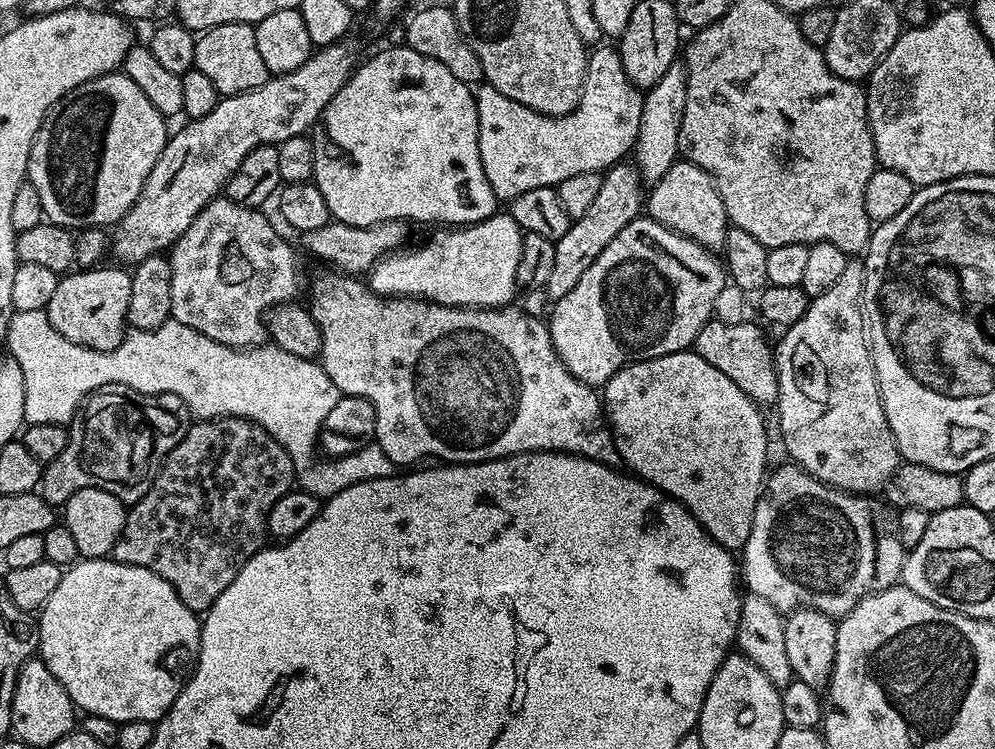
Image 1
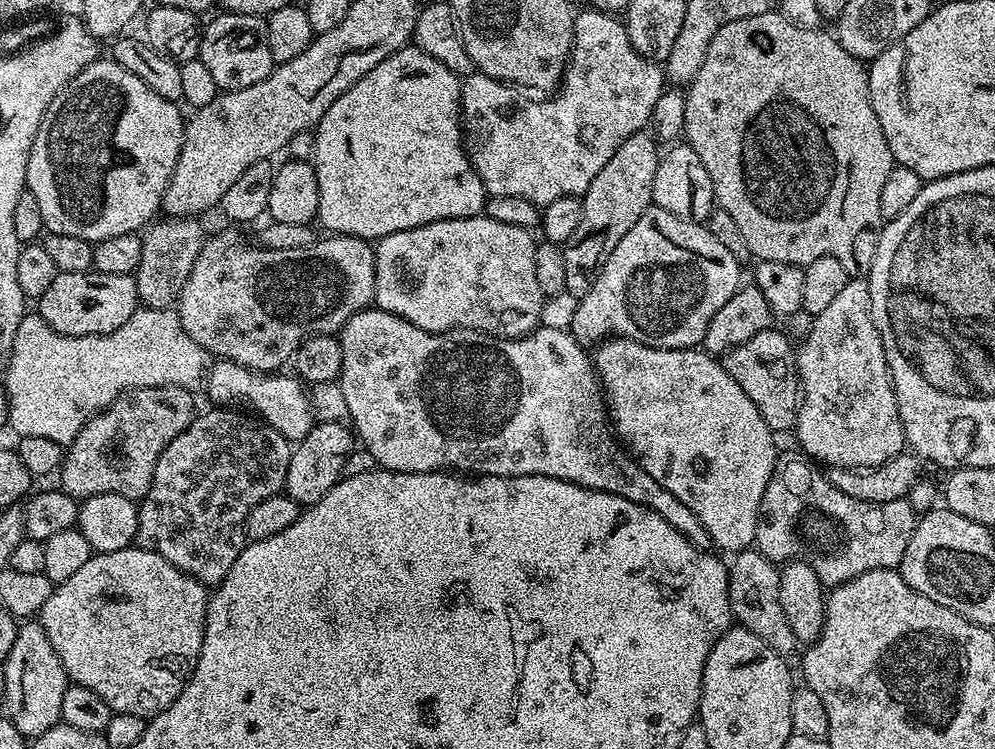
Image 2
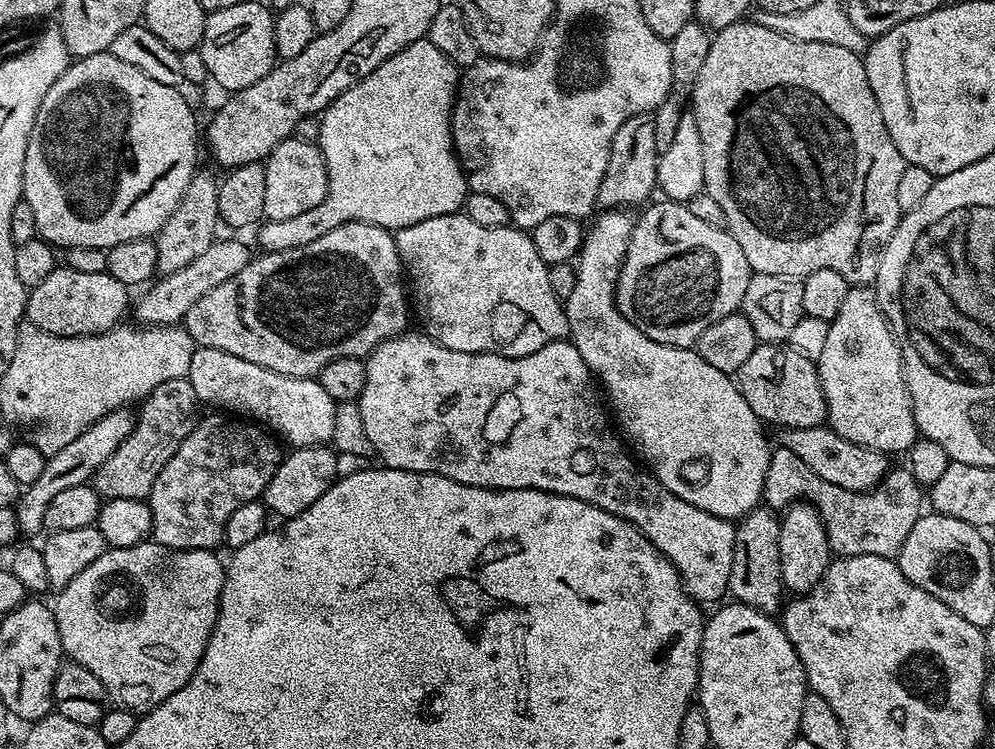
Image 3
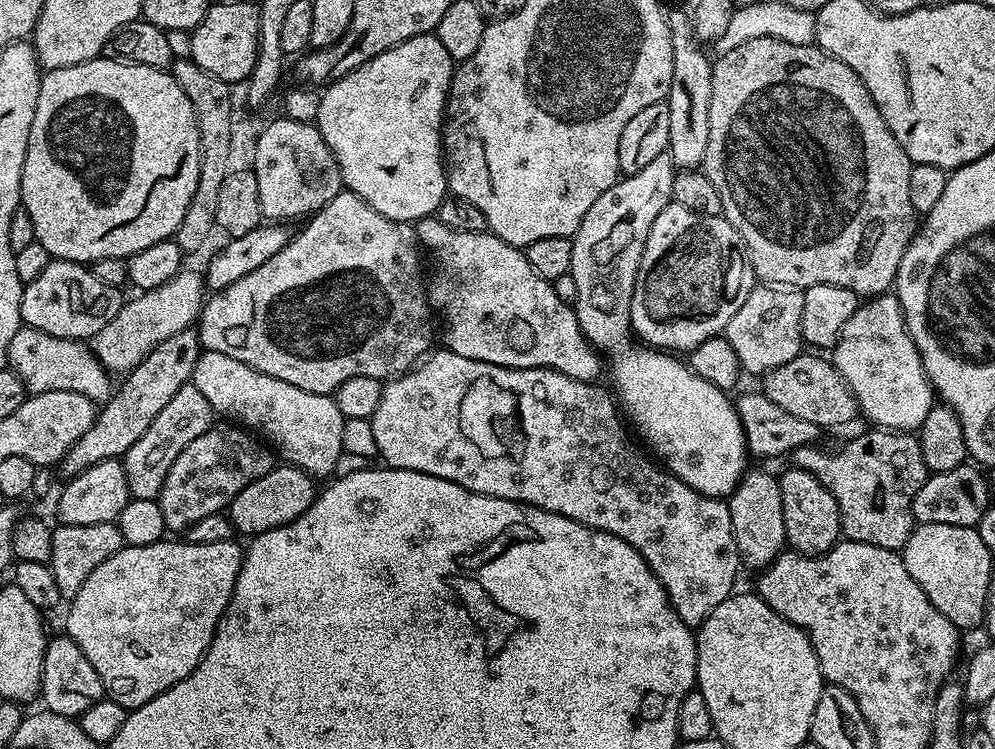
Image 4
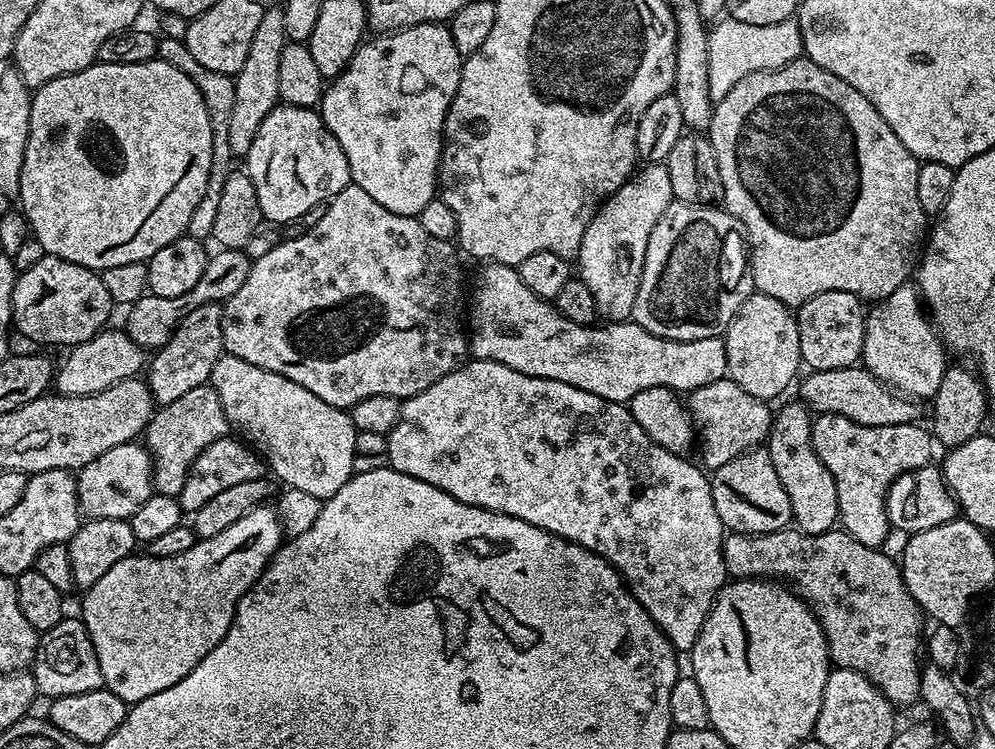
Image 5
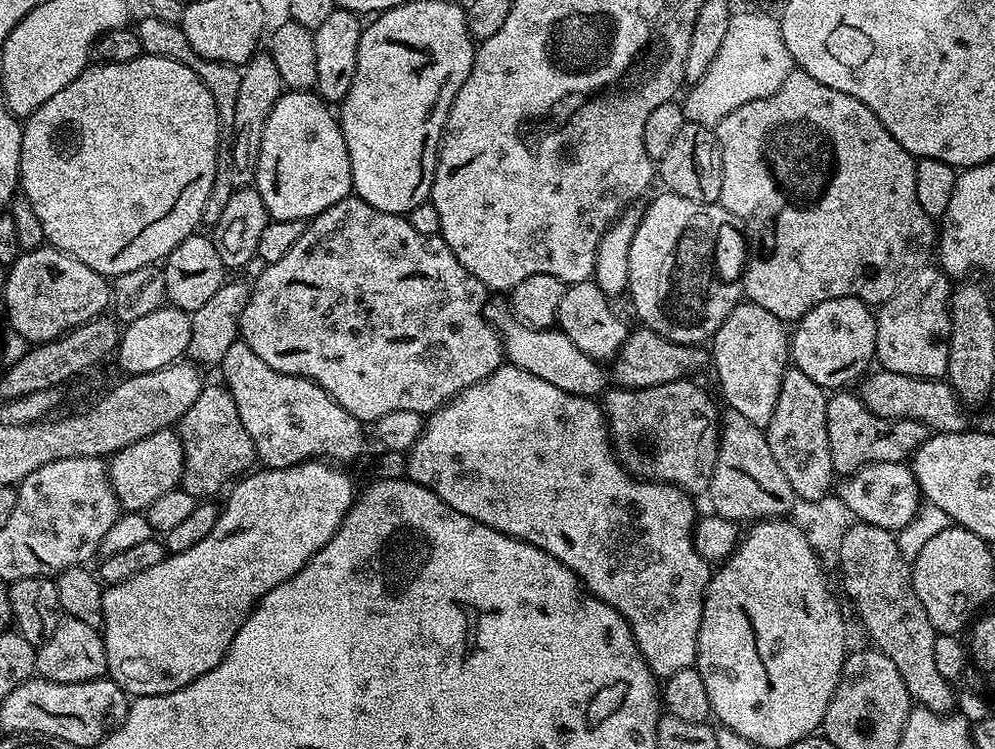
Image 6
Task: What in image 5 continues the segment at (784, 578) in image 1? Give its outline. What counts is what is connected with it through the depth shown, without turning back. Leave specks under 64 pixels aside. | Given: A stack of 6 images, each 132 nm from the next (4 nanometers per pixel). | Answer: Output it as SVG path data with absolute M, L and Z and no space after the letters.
M819 413L812 421L812 441L818 458L830 470L830 478L834 478L834 486L838 486L839 527L848 532L862 546L880 548L883 540L890 533L888 515L886 514L886 498L894 481L902 474L918 470L922 466L933 463L932 448L934 437L923 423L899 424L898 426L862 426L858 422L850 422L850 418L842 418L842 414Z

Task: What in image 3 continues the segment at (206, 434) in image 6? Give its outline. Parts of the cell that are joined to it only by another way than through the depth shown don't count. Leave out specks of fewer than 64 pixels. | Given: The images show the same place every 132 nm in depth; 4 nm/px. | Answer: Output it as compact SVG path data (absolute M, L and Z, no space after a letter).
M187 378L162 382L152 393L139 401L132 429L128 431L128 436L122 442L122 446L118 446L118 450L114 450L114 454L110 458L106 458L106 462L102 462L102 466L98 466L98 470L91 478L90 483L96 489L96 493L104 500L114 498L147 500L150 490L154 486L154 478L158 478L158 470L162 470L162 466L166 466L166 462L170 462L170 458L174 458L174 450L178 450L178 446L182 446L185 438L196 429L198 419L196 408L198 409L198 401L194 394L194 386L190 386Z

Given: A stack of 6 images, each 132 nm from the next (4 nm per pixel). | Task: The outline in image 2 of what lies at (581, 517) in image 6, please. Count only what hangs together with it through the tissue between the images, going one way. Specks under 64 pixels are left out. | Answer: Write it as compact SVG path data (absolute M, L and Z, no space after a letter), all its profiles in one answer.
M369 306L347 320L338 333L342 346L342 370L338 387L340 396L344 399L344 408L348 411L347 419L358 435L358 440L365 449L373 455L377 465L386 472L439 472L441 470L463 470L468 474L483 474L486 476L549 476L562 478L566 482L574 482L580 486L602 490L610 494L618 494L618 498L626 498L630 502L638 502L654 514L662 514L678 534L682 534L691 544L707 549L710 541L706 534L706 526L698 522L694 510L686 506L679 498L674 498L670 490L658 486L642 465L622 447L619 439L614 435L614 429L608 418L608 409L604 403L604 393L600 386L594 367L594 360L586 353L585 345L581 344L571 331L560 328L544 328L538 326L527 336L519 336L507 340L505 336L491 336L473 328L455 328L449 332L427 332L410 322L406 318L398 318L381 308Z

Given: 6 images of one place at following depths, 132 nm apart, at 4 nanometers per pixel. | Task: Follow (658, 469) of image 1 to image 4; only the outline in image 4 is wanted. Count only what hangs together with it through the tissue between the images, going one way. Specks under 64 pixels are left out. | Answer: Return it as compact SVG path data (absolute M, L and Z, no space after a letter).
M669 152L658 154L658 158L650 162L650 166L645 166L629 176L621 175L616 184L610 186L610 190L606 190L606 194L602 194L598 202L594 202L594 206L586 210L575 236L571 237L571 273L574 286L578 286L574 311L582 334L586 334L588 341L603 353L607 367L608 364L612 367L612 380L616 383L614 392L623 415L630 424L632 419L631 427L633 429L636 427L641 438L657 452L655 455L662 461L663 467L696 492L727 498L744 477L749 467L748 460L750 461L748 443L736 413L735 403L731 399L728 401L729 393L725 389L706 382L706 378L698 375L685 361L684 364L680 361L683 359L637 342L634 339L630 318L630 302L646 238L650 234L650 226L654 226L654 218L658 218L658 214L672 203L677 171Z

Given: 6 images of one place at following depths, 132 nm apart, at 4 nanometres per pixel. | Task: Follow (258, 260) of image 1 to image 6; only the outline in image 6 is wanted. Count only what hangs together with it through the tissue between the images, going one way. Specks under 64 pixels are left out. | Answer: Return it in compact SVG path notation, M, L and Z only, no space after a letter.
M349 194L345 200L339 200L325 212L312 217L305 228L308 229L273 264L268 264L261 270L256 284L251 285L252 293L246 302L246 310L242 310L239 339L244 340L246 346L250 346L250 350L254 350L254 354L258 354L262 362L266 362L266 366L270 366L275 372L313 380L318 386L322 386L322 390L326 390L326 394L330 394L330 398L338 402L338 406L342 406L342 410L354 414L354 418L361 422L374 422L382 418L382 414L390 414L393 410L431 414L453 400L462 390L494 374L494 370L505 363L500 333L492 327L492 322L486 315L490 303L489 289L478 278L474 278L474 274L470 274L470 270L466 270L466 266L462 266L458 258L454 258L454 250L446 246L440 235L418 234L418 230L414 230L414 226L410 226L403 215L378 210L355 194Z

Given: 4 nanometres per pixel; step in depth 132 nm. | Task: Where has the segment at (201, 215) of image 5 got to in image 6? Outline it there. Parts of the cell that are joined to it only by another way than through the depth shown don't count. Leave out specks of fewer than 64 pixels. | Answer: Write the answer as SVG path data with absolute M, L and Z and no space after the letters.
M144 14L144 17L140 20L140 24L137 23L135 25L135 29L138 34L138 42L142 42L144 52L147 55L157 56L158 58L170 58L171 60L181 60L183 64L190 66L190 70L194 70L194 74L198 74L198 78L202 78L206 90L210 90L210 94L214 98L214 106L218 110L220 137L218 138L214 186L210 186L210 198L206 198L202 220L205 225L215 226L218 218L222 218L222 209L226 207L226 202L230 202L234 191L230 182L232 135L234 134L234 105L238 102L238 90L242 87L241 69L234 64L214 62L213 60L202 58L202 54L198 54L194 50L194 46L190 46L190 42L186 42L186 34L182 34L179 24L162 22L162 18L154 18L150 14Z

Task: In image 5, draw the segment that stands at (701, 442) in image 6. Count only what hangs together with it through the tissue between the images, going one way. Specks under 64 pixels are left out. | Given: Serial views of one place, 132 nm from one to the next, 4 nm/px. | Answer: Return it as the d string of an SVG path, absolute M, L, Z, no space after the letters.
M727 378L687 393L686 408L698 429L699 463L708 470L726 466L730 458L761 447L772 428L773 409Z

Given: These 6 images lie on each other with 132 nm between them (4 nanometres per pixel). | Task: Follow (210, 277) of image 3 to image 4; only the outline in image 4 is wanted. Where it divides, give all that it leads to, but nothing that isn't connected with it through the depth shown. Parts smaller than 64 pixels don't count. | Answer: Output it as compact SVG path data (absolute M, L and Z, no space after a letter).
M181 270L170 278L170 282L162 282L149 292L140 292L132 301L121 303L118 314L98 330L90 347L97 360L109 373L127 374L138 367L142 361L166 338L174 338L182 330L193 327L197 323L200 309L206 299L206 280L196 272Z

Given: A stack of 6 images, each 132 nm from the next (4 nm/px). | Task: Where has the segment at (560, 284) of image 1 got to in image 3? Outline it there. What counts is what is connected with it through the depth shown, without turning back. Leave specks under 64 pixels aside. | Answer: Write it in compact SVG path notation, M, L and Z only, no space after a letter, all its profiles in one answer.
M643 112L634 118L626 118L626 122L622 122L618 134L614 134L610 162L606 166L606 174L598 190L596 203L601 209L604 207L604 210L612 210L617 206L632 206L628 204L643 205L649 199L647 196L652 191L654 193L657 191L656 171L660 154L655 150L654 130L655 118L651 112Z

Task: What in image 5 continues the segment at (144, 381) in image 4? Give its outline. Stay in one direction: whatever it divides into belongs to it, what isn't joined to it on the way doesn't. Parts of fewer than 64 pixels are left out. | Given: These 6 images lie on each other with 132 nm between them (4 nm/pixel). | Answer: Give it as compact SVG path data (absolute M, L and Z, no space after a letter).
M196 304L189 307L186 318L172 332L172 337L158 349L146 368L146 383L157 405L174 402L174 398L182 398L186 390L194 390L194 386L202 386L212 379L214 362L225 355L222 338L222 314L220 304Z

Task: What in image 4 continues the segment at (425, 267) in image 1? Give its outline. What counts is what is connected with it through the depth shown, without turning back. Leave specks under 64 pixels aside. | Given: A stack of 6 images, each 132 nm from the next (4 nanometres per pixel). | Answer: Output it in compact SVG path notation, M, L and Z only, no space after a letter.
M425 218L423 220L417 220L414 224L416 230L416 239L420 241L421 245L425 249L428 248L432 251L432 276L430 272L430 279L427 281L426 284L426 291L428 293L428 302L429 305L437 313L440 312L444 315L444 340L446 343L447 351L453 352L454 354L462 354L462 358L474 358L478 362L490 362L491 364L497 364L498 366L502 366L503 368L553 368L556 372L561 372L562 374L566 374L567 376L573 376L576 380L587 380L589 382L596 382L599 381L601 378L600 376L600 364L602 368L602 356L601 353L588 341L586 338L586 334L582 334L582 330L578 326L578 318L576 317L576 313L574 311L573 305L567 304L566 302L562 302L562 298L558 298L558 294L554 290L554 286L552 285L552 281L547 280L546 278L542 278L538 274L538 270L534 270L534 266L530 266L530 262L523 254L523 251L519 248L515 248L513 244L507 244L506 242L502 242L502 238L498 238L494 235L494 233L490 231L482 231L482 232L459 232L458 230L454 230L453 228L447 228L443 222L435 218Z

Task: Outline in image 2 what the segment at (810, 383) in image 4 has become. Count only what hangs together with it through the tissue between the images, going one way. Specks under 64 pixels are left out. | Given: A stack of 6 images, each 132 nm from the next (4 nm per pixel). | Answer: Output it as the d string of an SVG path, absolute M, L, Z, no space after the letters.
M775 327L754 334L746 342L734 346L729 352L723 353L722 363L726 374L746 390L746 398L758 406L758 414L766 422L773 433L791 433L796 427L796 414L802 403L802 389L796 374L796 354L791 344Z

